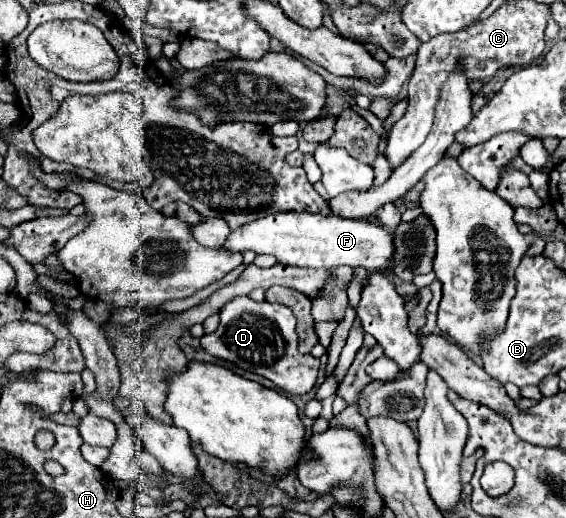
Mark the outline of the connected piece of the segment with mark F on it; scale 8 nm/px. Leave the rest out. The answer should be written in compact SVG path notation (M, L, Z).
M270 213L240 229L234 229L224 243L232 251L256 251L274 255L278 263L294 267L324 267L334 269L340 265L364 267L366 271L394 269L394 233L366 221L342 219L338 215L310 215L310 213Z

